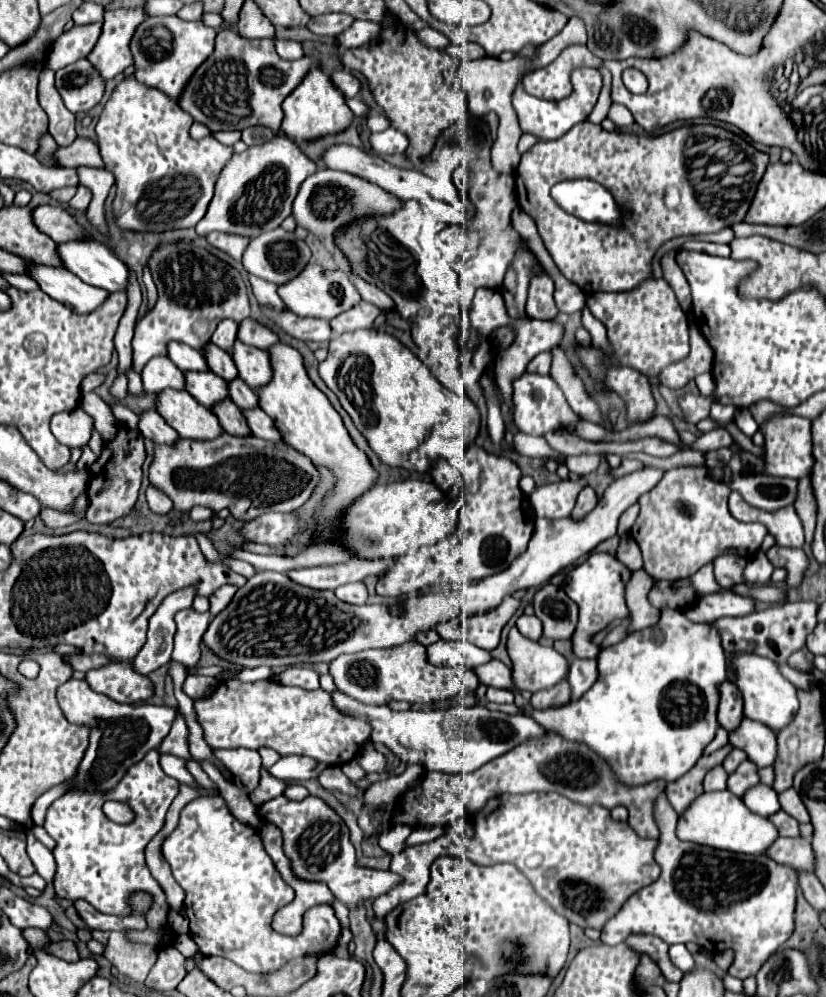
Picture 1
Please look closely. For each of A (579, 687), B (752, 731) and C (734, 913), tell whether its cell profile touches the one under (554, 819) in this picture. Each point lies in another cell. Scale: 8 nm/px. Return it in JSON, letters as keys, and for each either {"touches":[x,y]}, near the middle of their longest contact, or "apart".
{"A":"apart","B":"apart","C":{"touches":[641,888]}}

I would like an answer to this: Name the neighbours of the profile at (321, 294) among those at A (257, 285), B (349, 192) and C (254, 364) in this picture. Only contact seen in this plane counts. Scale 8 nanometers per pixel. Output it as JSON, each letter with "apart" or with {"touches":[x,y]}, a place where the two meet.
{"A":{"touches":[280,297]},"B":{"touches":[351,282]},"C":"apart"}

